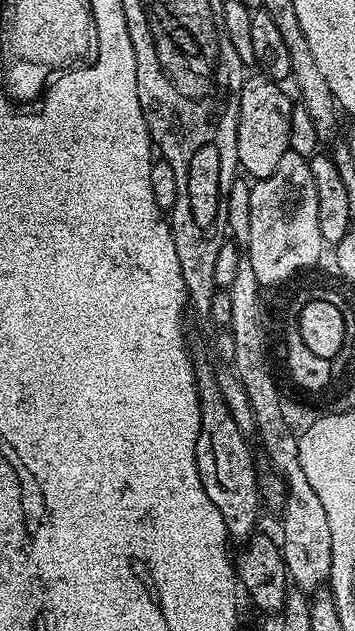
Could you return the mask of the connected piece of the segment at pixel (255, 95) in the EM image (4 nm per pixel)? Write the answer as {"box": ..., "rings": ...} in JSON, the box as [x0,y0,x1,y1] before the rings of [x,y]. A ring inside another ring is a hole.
{"box":[237,72,294,180],"rings":[[[253,72],[246,77],[241,89],[241,99],[239,100],[239,124],[237,125],[237,160],[242,171],[250,174],[248,177],[253,180],[260,180],[271,176],[275,168],[279,165],[279,159],[290,153],[289,133],[291,132],[291,112],[293,111],[294,99],[289,99],[286,87],[280,82],[266,78],[260,72]]]}

